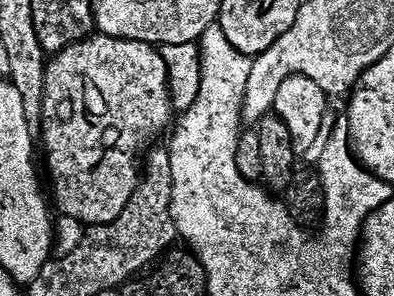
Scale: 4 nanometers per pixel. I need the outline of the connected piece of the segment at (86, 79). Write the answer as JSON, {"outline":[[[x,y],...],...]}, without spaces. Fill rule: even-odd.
{"outline":[[[100,33],[83,40],[81,43],[71,45],[65,51],[58,51],[48,60],[45,68],[45,96],[43,97],[43,117],[39,139],[45,142],[45,163],[49,166],[49,179],[53,182],[53,195],[57,198],[57,207],[69,219],[78,219],[84,225],[100,225],[102,223],[114,223],[127,209],[127,201],[137,191],[139,182],[139,155],[137,159],[137,146],[144,135],[152,131],[161,131],[165,126],[170,126],[174,118],[173,102],[169,96],[169,78],[167,77],[167,65],[163,61],[160,50],[151,44],[140,43],[133,40],[121,40],[115,37],[105,36]]]}

